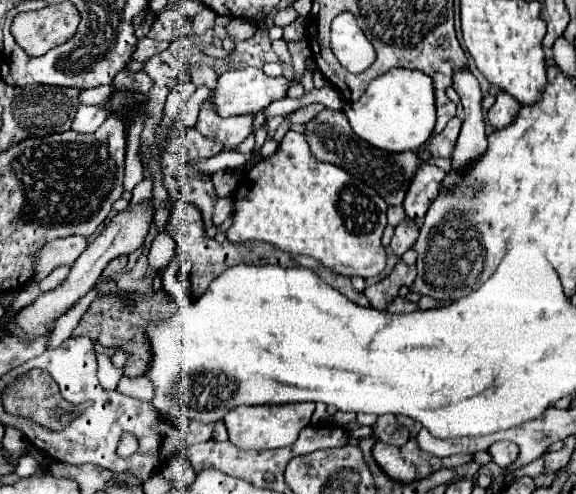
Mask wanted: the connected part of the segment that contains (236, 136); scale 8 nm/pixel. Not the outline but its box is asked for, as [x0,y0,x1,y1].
[196,99,254,151]

